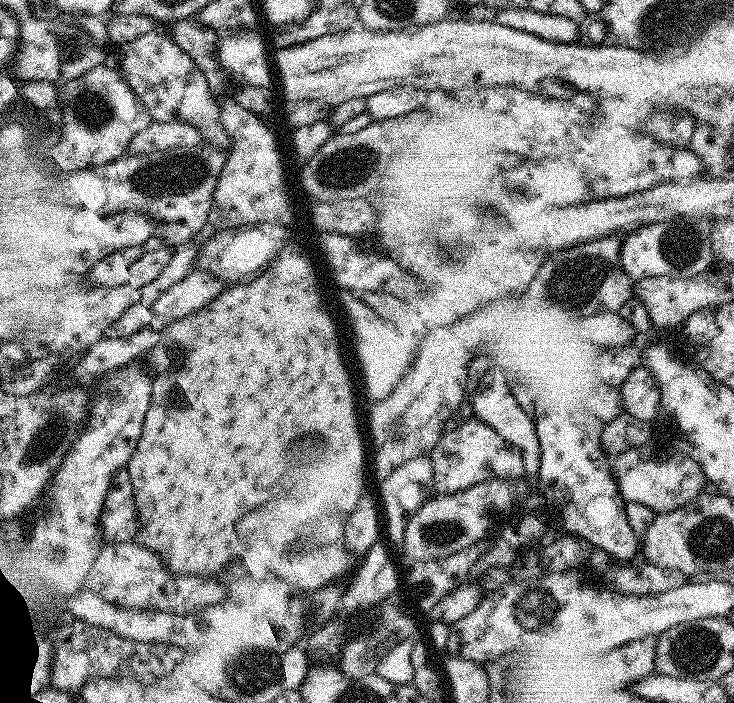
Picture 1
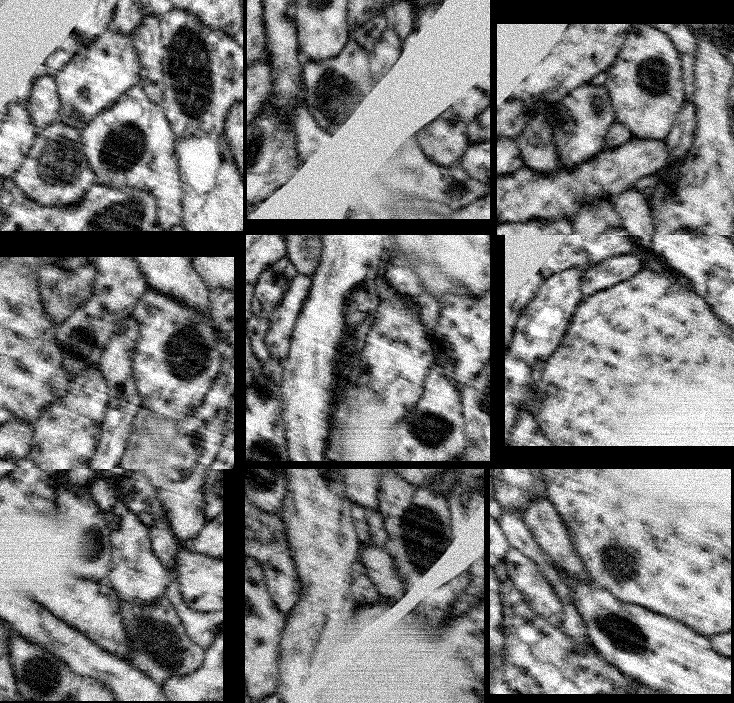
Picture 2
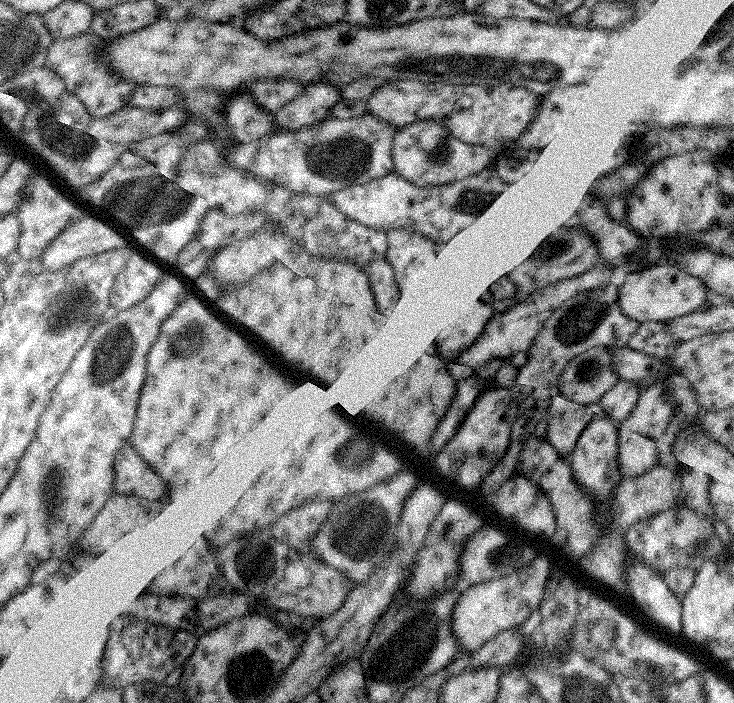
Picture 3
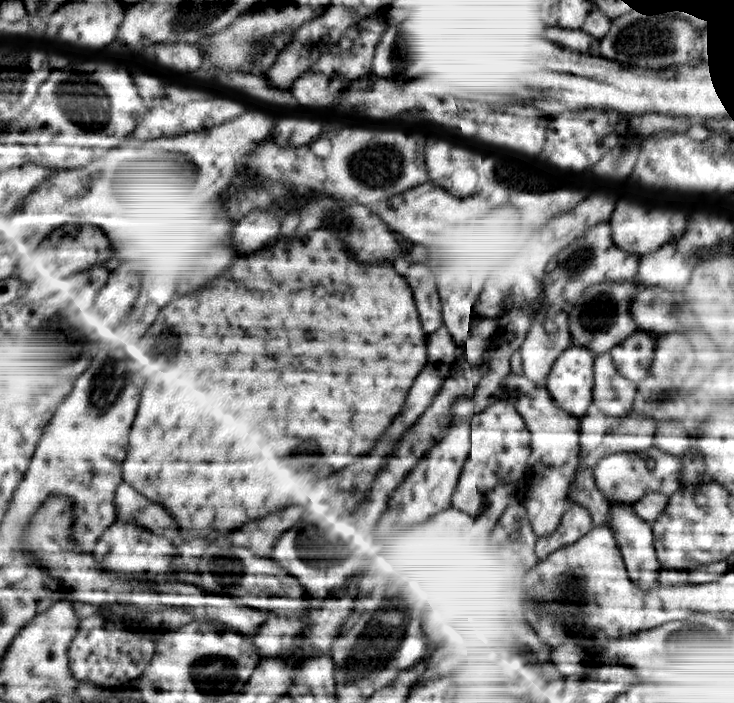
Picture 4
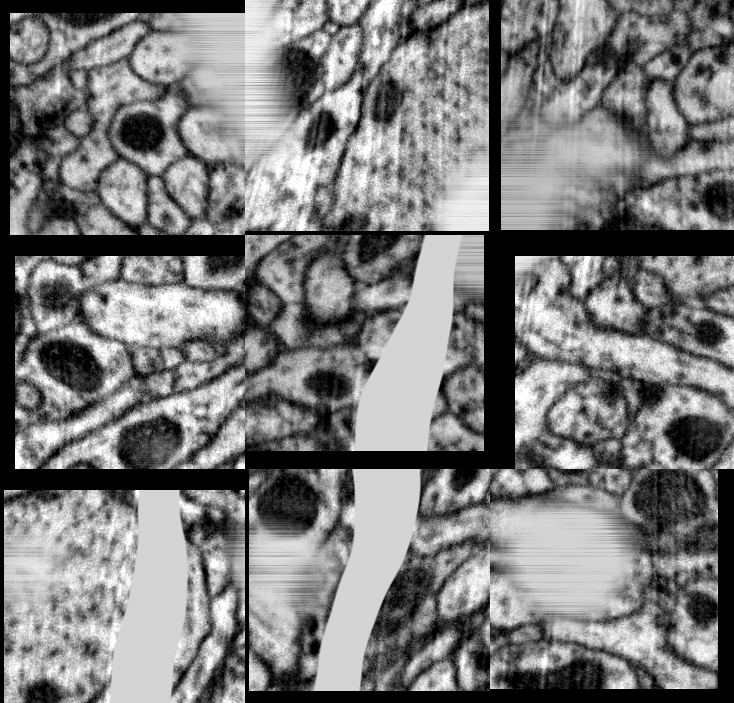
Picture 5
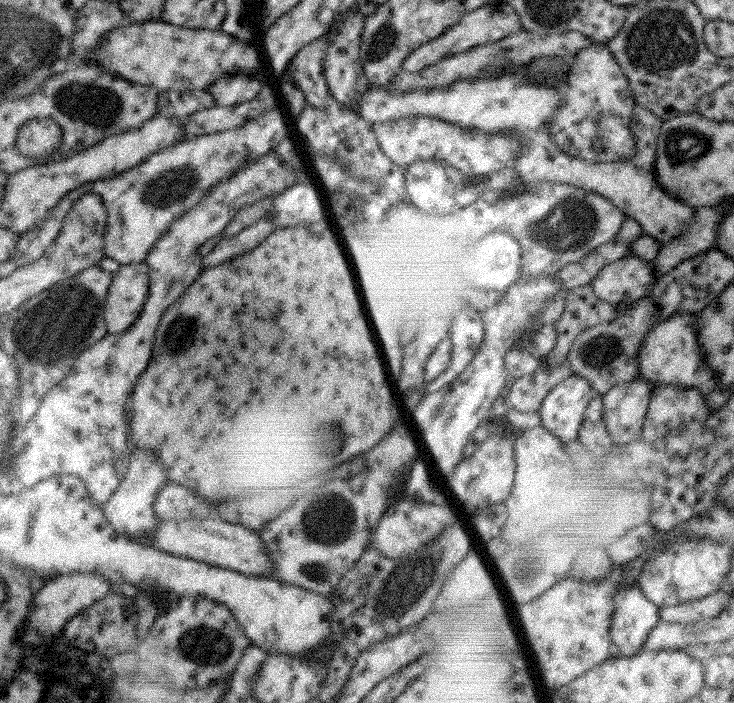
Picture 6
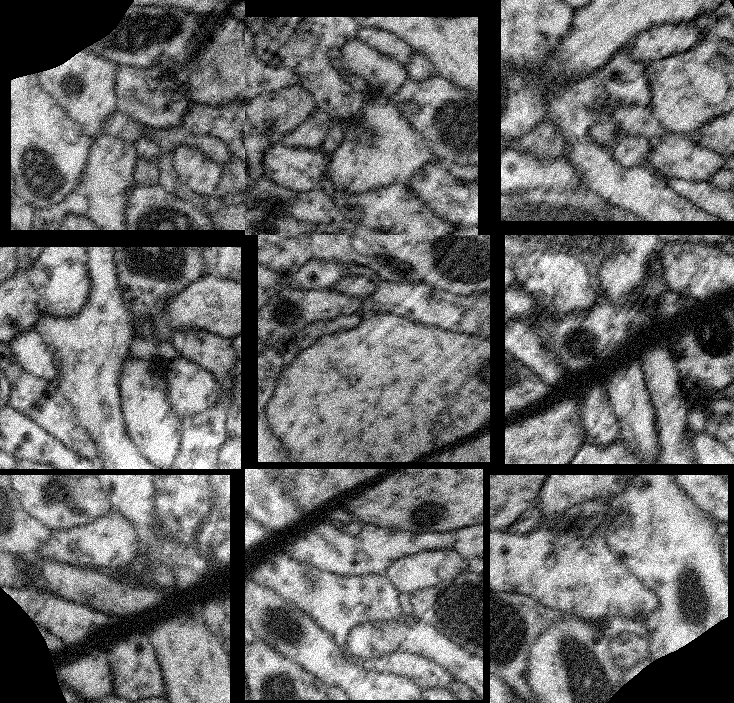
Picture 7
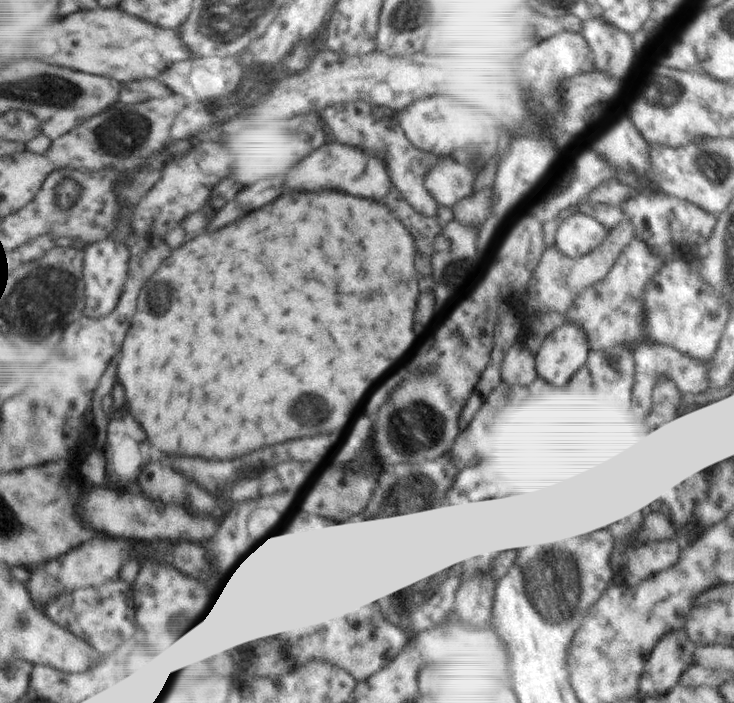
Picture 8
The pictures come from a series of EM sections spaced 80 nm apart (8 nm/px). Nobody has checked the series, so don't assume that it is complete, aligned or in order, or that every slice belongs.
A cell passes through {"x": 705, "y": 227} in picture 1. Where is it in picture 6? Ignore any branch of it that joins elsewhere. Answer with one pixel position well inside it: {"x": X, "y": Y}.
{"x": 629, "y": 280}

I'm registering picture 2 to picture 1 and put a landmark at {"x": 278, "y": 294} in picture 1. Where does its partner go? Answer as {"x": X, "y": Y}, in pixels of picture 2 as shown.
{"x": 587, "y": 439}

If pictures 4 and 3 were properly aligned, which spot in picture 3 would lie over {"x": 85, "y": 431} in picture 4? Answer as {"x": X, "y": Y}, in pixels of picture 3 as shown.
{"x": 87, "y": 398}

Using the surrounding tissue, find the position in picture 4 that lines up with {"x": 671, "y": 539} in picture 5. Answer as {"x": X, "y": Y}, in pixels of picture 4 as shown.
{"x": 645, "y": 89}

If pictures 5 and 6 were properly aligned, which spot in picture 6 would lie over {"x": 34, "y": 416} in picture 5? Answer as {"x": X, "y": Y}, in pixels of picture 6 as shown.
{"x": 43, "y": 156}

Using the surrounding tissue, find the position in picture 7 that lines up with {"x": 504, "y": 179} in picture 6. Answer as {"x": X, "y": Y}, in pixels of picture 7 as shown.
{"x": 145, "y": 335}

